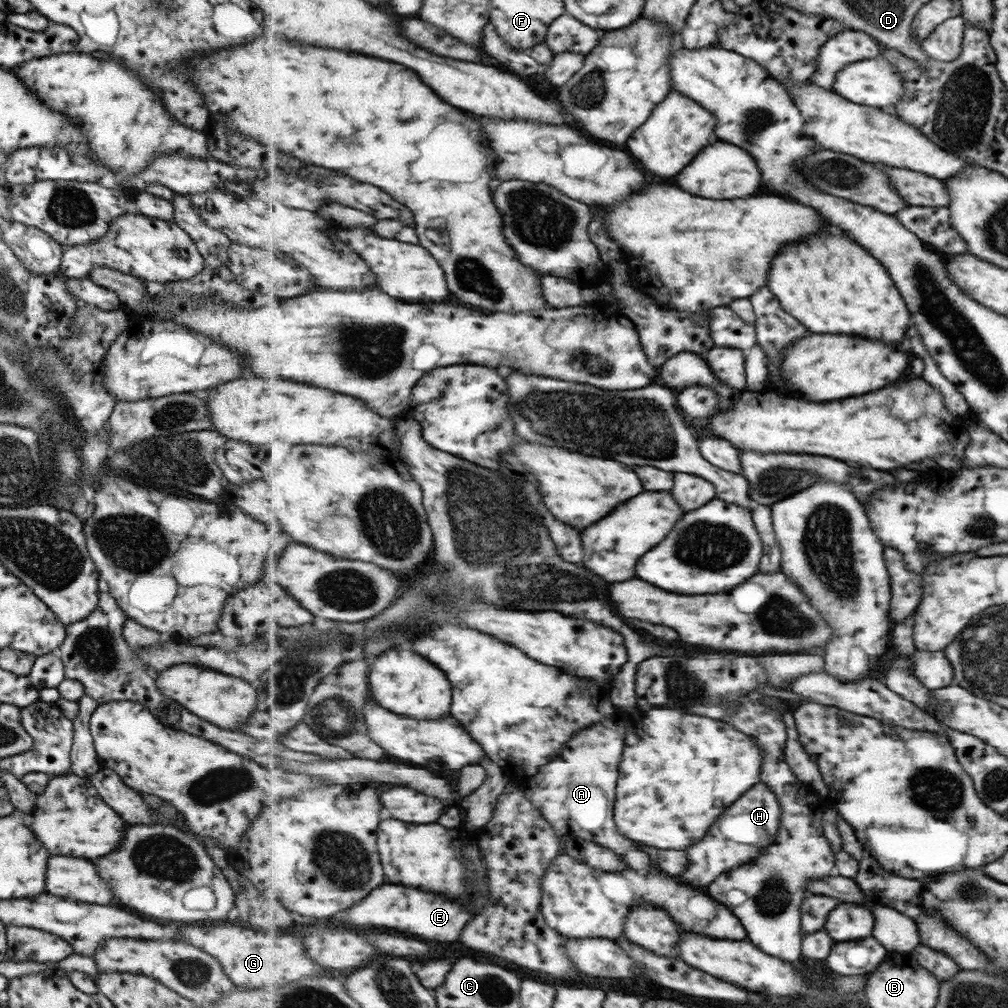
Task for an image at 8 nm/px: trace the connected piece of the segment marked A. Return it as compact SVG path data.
M609 718L587 730L579 730L573 736L573 746L569 740L555 762L547 763L536 775L524 779L522 787L527 798L561 835L575 834L579 838L593 840L615 850L619 856L623 856L625 862L631 862L628 866L633 870L649 870L653 868L651 857L647 856L647 852L643 854L641 850L637 850L635 842L619 834L613 820L625 753L625 736L625 728Z

